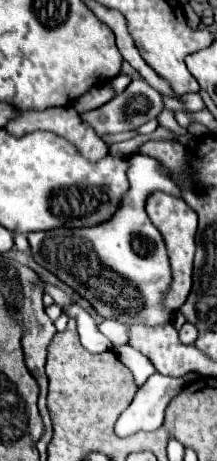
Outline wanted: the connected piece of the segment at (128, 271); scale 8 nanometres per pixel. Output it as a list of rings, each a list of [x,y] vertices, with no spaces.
[[[144,154],[132,156],[132,166],[128,168],[128,180],[130,180],[130,190],[128,190],[128,194],[124,194],[124,202],[120,204],[120,214],[116,214],[116,218],[112,218],[112,222],[104,222],[104,226],[80,228],[80,230],[60,228],[60,230],[32,232],[32,234],[28,234],[30,252],[38,264],[42,264],[46,270],[56,274],[64,284],[68,284],[84,300],[88,300],[102,318],[114,318],[126,326],[132,326],[132,324],[158,326],[158,324],[166,324],[172,316],[164,308],[164,296],[172,282],[172,270],[170,270],[170,260],[168,260],[164,238],[160,236],[156,226],[150,222],[150,218],[144,210],[144,204],[146,204],[148,196],[158,190],[172,194],[176,198],[180,198],[182,194],[180,194],[180,188],[168,176],[160,174],[158,160],[144,156]]]

